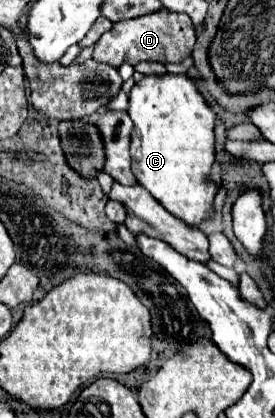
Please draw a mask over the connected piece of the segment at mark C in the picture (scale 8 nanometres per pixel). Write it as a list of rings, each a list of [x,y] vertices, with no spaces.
[[[146,75],[132,87],[128,99],[128,115],[134,121],[130,155],[136,181],[188,227],[200,227],[216,215],[214,197],[220,189],[220,183],[210,179],[216,163],[216,113],[190,75]]]

